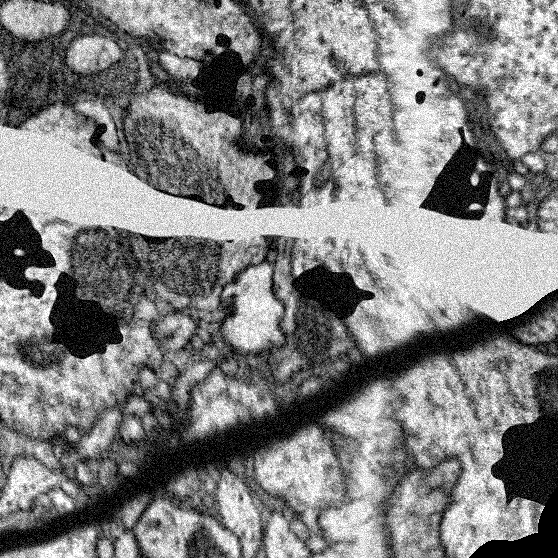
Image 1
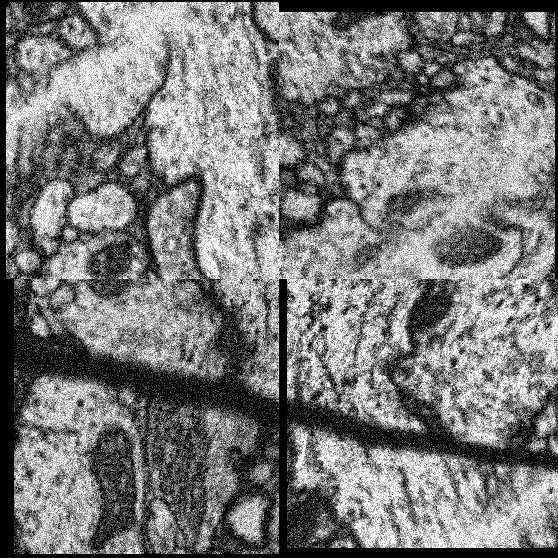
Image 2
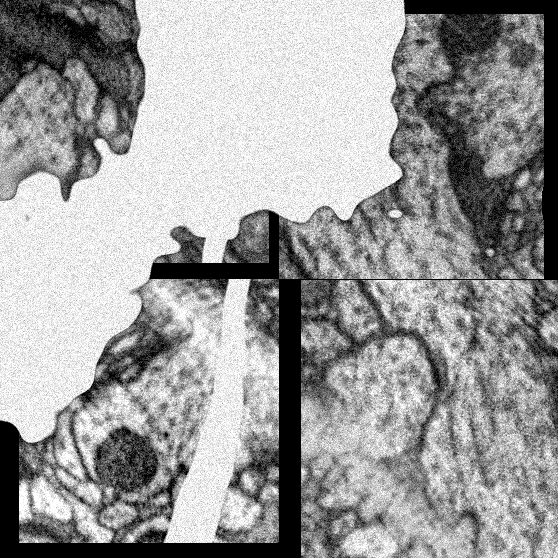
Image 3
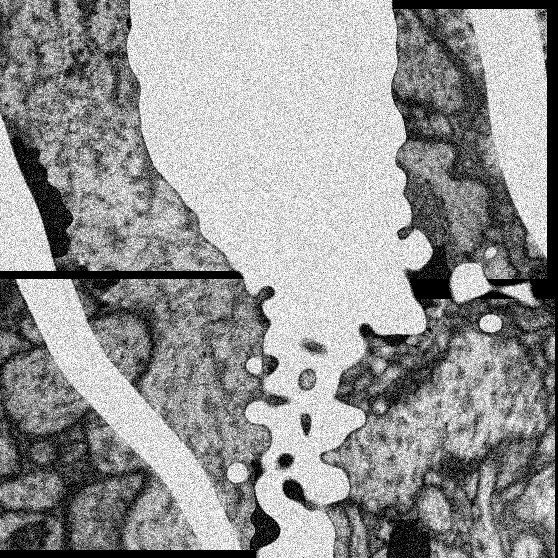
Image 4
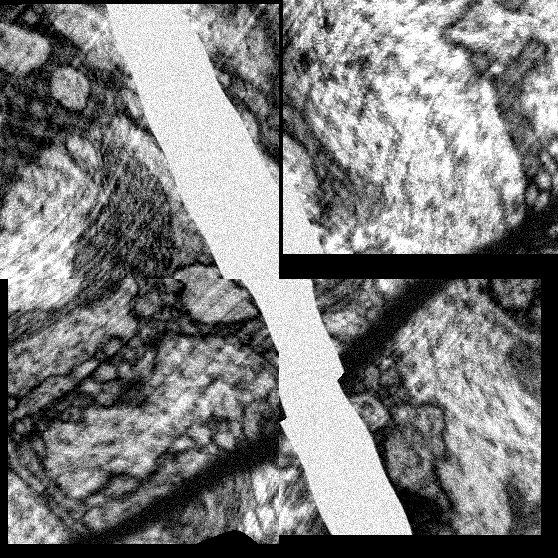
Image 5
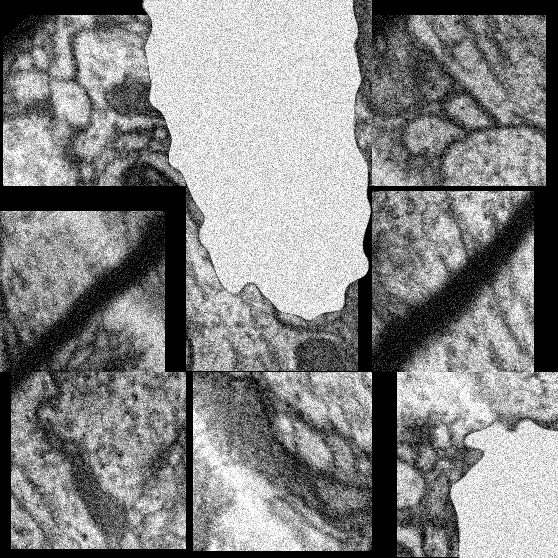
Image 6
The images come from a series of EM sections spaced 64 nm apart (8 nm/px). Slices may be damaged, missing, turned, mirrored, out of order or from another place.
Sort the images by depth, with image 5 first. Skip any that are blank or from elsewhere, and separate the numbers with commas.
5, 1, 4, 2, 6, 3

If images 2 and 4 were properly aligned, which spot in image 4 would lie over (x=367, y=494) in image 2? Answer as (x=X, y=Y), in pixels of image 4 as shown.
(x=90, y=238)

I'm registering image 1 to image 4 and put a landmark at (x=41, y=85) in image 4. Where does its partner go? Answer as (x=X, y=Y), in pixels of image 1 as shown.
(x=304, y=98)

